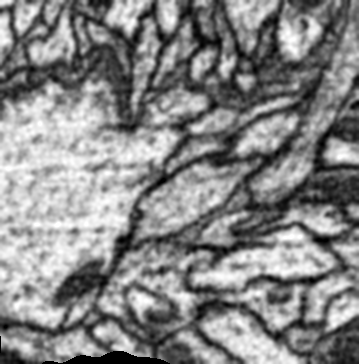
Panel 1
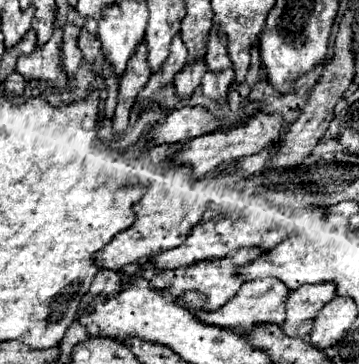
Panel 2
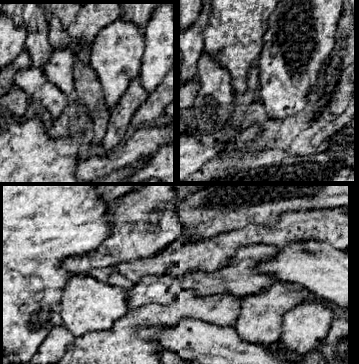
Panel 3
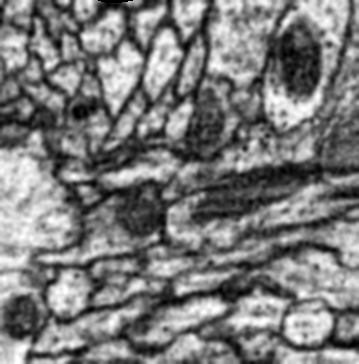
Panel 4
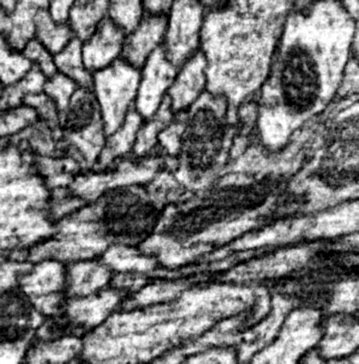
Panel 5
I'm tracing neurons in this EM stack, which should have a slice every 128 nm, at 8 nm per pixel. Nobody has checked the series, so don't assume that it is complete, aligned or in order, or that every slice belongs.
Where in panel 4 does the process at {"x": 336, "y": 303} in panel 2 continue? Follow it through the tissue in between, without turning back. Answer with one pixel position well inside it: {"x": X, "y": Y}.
{"x": 309, "y": 325}

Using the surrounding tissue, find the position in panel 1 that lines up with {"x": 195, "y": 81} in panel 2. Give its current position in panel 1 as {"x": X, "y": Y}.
{"x": 201, "y": 83}

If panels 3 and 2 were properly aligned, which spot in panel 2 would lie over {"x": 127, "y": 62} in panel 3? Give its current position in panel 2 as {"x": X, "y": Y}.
{"x": 128, "y": 56}

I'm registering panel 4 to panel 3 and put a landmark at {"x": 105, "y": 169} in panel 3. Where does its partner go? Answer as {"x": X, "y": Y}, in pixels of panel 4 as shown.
{"x": 112, "y": 165}

